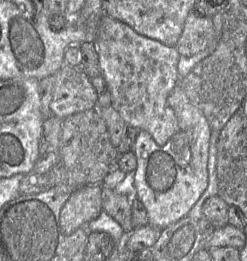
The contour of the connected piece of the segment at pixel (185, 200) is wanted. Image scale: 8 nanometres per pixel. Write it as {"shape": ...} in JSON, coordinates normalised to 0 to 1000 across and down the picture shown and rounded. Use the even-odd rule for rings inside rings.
{"shape":[[[721,322],[680,368],[680,398],[704,421],[725,506],[664,556],[640,556],[615,521],[567,498],[538,582],[555,644],[534,667],[543,751],[583,782],[599,854],[656,881],[749,828],[814,755],[842,713],[842,609],[858,494],[822,429],[794,410]]]}

